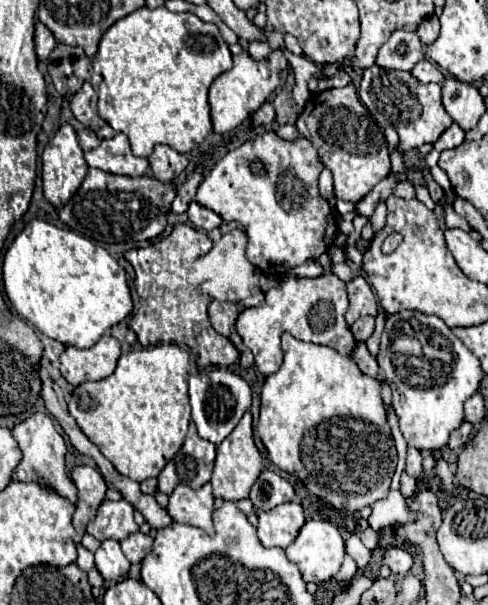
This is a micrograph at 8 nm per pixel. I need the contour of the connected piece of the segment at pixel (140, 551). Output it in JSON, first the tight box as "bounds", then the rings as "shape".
{"bounds":[120,531,152,563],"shape":[[[138,531],[138,533],[132,533],[126,539],[122,539],[120,545],[130,563],[140,563],[144,559],[144,555],[148,555],[148,551],[152,549],[152,537]]]}

